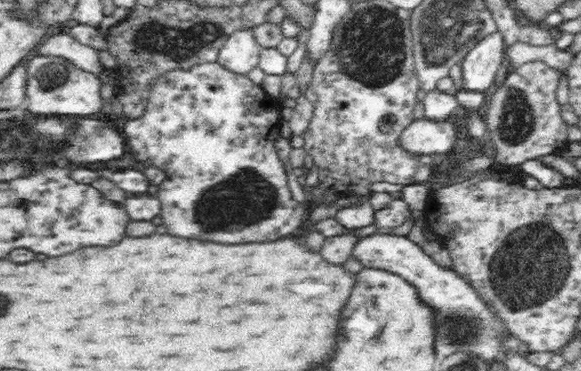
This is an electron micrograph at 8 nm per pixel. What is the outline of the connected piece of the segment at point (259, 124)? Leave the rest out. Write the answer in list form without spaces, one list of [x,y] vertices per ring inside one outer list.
[[[217,62],[191,66],[189,69],[176,69],[156,79],[147,98],[145,114],[137,120],[130,120],[119,130],[128,146],[128,152],[138,162],[150,162],[164,170],[166,179],[158,186],[156,198],[162,204],[162,220],[168,226],[168,234],[180,236],[180,238],[198,238],[198,240],[210,240],[220,244],[242,244],[242,242],[262,242],[262,240],[278,240],[282,236],[288,236],[298,230],[298,235],[303,226],[304,203],[296,201],[288,187],[288,172],[284,166],[284,160],[278,156],[276,140],[280,138],[280,124],[283,121],[281,110],[283,104],[268,95],[258,83],[251,82],[247,75],[234,74]]]

